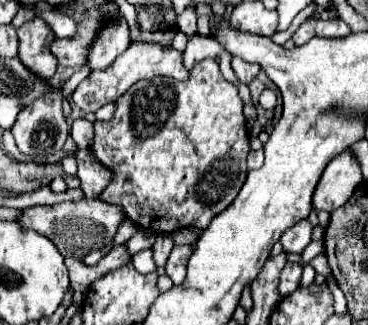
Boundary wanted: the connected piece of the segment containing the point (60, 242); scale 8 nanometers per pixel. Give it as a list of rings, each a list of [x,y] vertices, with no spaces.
[[[84,198],[80,202],[62,202],[54,206],[32,206],[28,210],[22,210],[22,218],[18,218],[18,222],[24,228],[36,230],[42,236],[50,238],[62,256],[74,256],[80,260],[88,252],[102,250],[104,244],[108,246],[112,242],[118,226],[124,222],[124,212],[118,206],[106,204],[98,198],[94,200]]]

